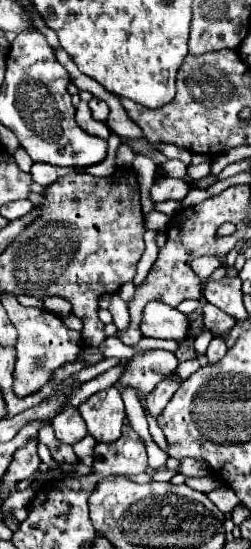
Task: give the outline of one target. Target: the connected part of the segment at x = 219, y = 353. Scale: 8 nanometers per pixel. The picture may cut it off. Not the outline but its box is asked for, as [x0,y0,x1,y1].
[205,335,227,363]

